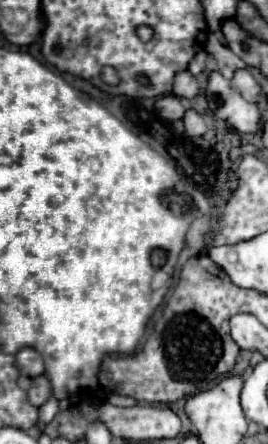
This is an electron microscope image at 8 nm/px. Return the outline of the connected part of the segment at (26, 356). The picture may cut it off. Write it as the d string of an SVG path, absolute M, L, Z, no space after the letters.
M24 348L16 354L16 366L20 370L20 374L24 376L30 376L30 378L36 378L40 374L44 374L44 362L42 362L42 356L32 350L32 348Z

